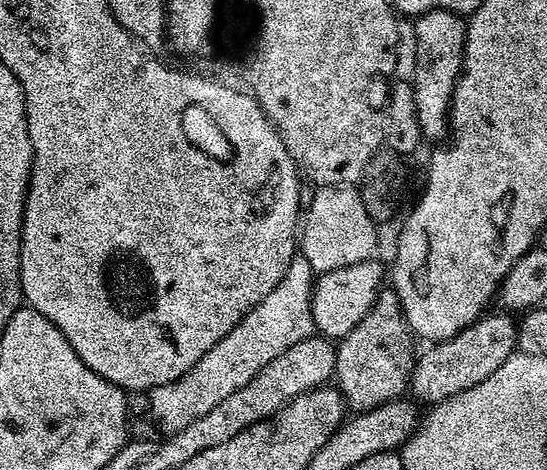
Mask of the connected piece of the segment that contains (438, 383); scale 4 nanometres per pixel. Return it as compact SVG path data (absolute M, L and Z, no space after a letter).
M511 314L491 315L480 316L455 336L432 343L424 352L422 349L418 353L409 392L420 405L440 404L442 400L453 398L453 394L461 394L461 390L469 390L469 386L477 386L477 382L485 382L485 378L489 378L489 374L493 374L501 362L515 355L519 338L516 317Z

